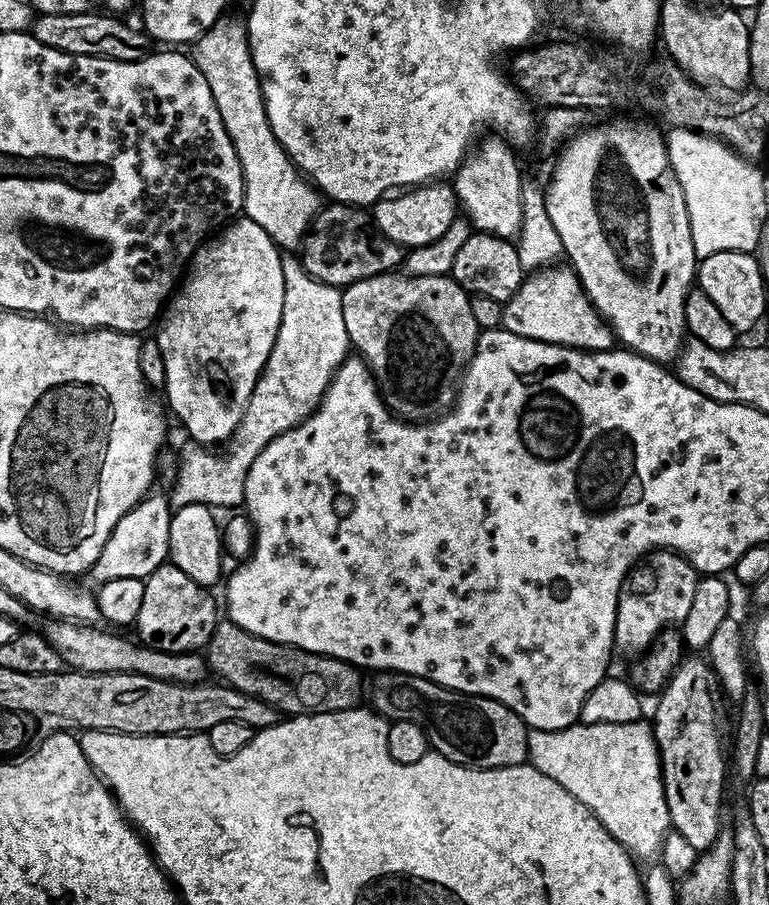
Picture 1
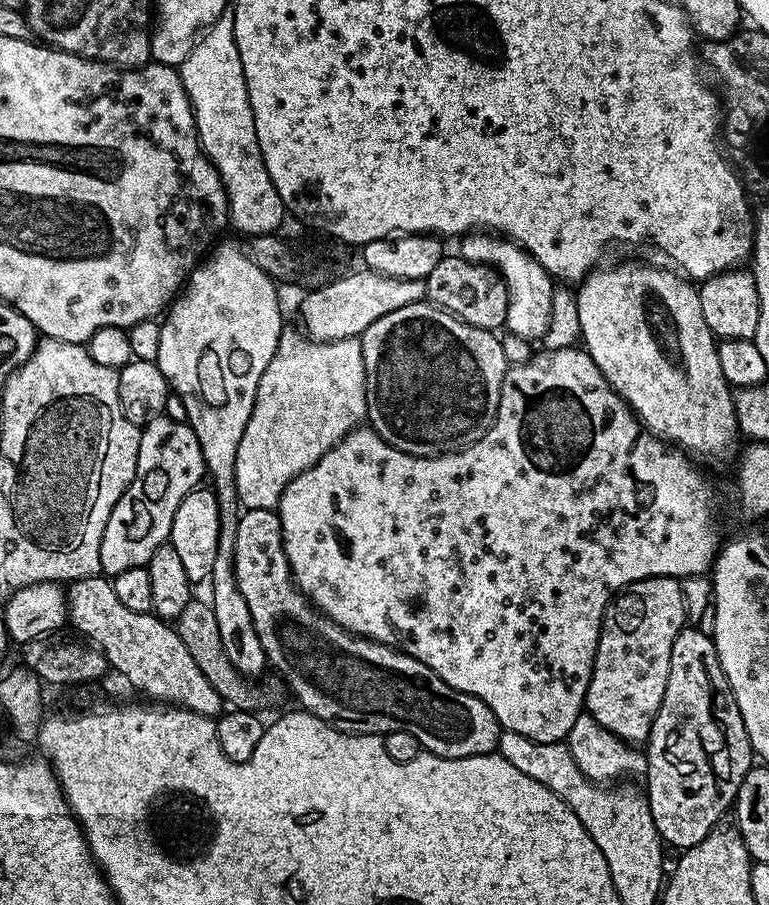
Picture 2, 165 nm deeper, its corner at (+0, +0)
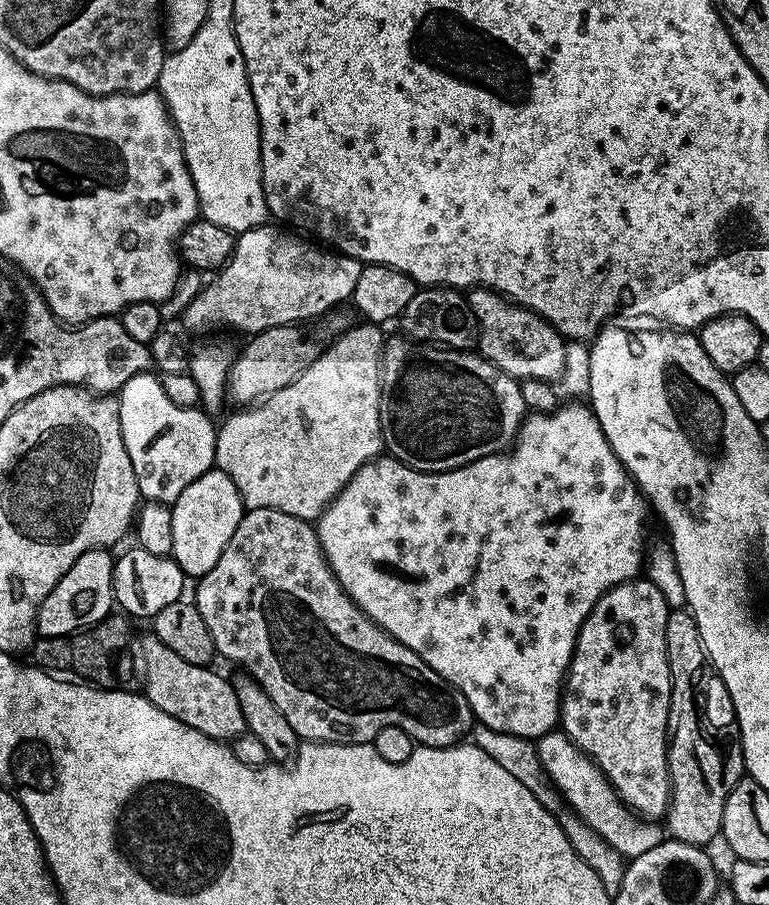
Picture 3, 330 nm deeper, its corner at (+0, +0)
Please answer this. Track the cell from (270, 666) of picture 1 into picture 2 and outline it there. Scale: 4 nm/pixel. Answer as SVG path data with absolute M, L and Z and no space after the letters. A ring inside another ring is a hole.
M193 598L186 606L186 610L182 610L182 614L176 617L174 627L182 638L182 643L186 645L190 658L194 658L198 670L206 674L206 682L210 682L210 686L218 690L220 699L225 705L242 712L259 713L260 708L268 708L286 696L285 685L279 679L253 682L249 677L242 676L238 670L234 670L234 666L230 666L226 658L226 650L222 650L222 637L218 635L218 621L214 619L211 603L204 601L203 604L200 598Z

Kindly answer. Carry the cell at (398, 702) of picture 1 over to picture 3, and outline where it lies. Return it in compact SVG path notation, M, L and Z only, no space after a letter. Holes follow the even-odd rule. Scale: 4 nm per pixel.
M249 508L245 511L242 522L238 522L238 530L230 542L226 542L226 550L222 550L222 558L214 562L214 567L204 576L195 581L196 596L194 603L198 614L202 614L202 622L206 622L206 630L210 630L210 638L214 638L214 646L217 653L225 656L232 664L237 664L252 679L257 680L270 694L270 702L282 710L286 722L294 726L294 730L300 735L301 741L319 742L322 744L367 744L371 742L382 726L402 726L406 734L410 734L417 745L425 748L450 748L465 739L464 736L473 731L474 717L468 700L454 685L446 682L442 674L438 674L417 652L402 646L382 626L378 626L367 614L357 606L346 594L346 590L338 582L338 578L332 572L328 559L320 545L320 539L315 527L309 521L302 518L294 518L294 514L282 514L282 510L273 508Z

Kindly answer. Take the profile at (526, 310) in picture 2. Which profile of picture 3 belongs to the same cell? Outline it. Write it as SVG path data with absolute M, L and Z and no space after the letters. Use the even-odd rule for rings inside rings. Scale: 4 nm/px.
M474 288L467 293L470 310L478 322L479 355L507 374L521 380L546 380L555 382L563 372L565 337L553 324L547 324L528 308L512 303L493 288Z

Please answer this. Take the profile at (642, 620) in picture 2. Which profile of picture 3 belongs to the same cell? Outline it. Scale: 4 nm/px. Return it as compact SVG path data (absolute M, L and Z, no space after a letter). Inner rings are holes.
M647 578L628 580L611 588L582 622L576 649L560 697L559 727L592 757L612 784L620 801L641 818L660 818L668 811L672 783L668 773L668 715L672 675L666 650L666 622L670 609L662 590Z

